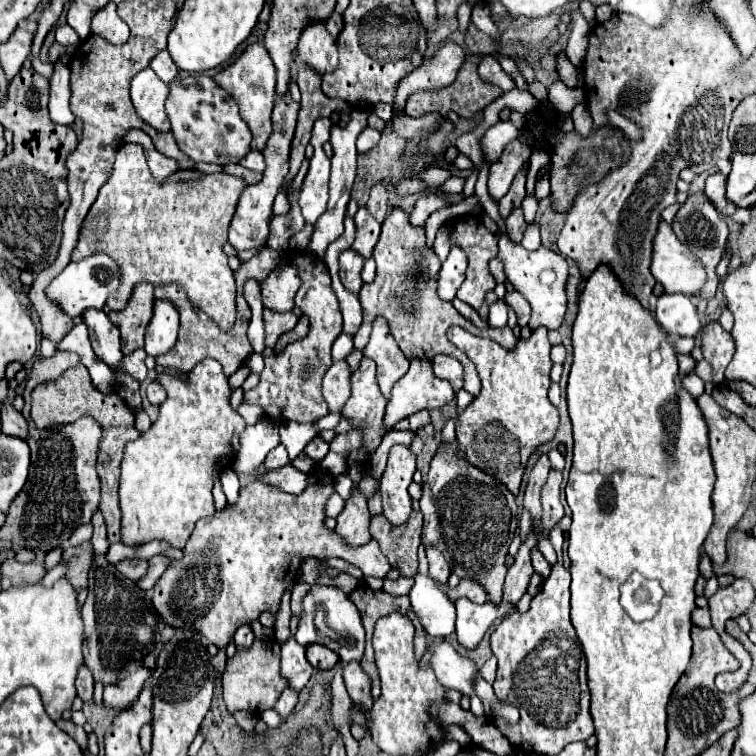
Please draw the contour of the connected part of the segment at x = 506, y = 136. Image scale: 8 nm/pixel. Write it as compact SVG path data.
M498 122L496 126L488 128L486 134L482 136L482 152L488 162L496 162L498 156L502 154L504 146L520 136L520 130L516 130L510 122Z

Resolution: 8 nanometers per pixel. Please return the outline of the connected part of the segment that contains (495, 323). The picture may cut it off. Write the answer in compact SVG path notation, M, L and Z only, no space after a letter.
M498 300L496 304L490 306L488 324L490 324L492 328L502 328L502 326L506 326L506 320L508 320L508 306L506 306L502 300Z

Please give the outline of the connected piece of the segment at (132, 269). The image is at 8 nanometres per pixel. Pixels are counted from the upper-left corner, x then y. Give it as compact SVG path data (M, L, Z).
M122 144L116 152L112 176L102 186L98 200L92 204L82 224L80 240L76 250L72 252L72 260L78 262L90 254L104 252L118 262L118 266L122 268L122 284L118 294L108 298L110 310L124 310L134 286L138 286L140 282L150 282L154 286L176 284L186 292L196 312L208 314L208 318L212 318L216 326L220 326L220 330L230 330L236 320L236 284L234 276L228 276L228 258L222 246L228 242L230 220L234 218L236 202L240 200L240 194L246 190L246 186L248 184L242 178L226 176L222 172L204 176L198 170L178 170L170 174L162 184L158 184L148 168L142 146Z

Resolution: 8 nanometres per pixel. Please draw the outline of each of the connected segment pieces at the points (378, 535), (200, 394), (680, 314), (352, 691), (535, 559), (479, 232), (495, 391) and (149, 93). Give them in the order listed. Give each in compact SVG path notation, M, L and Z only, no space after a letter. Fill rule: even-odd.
M412 510L410 518L400 526L392 526L388 522L388 518L384 518L384 514L376 514L372 518L372 524L370 524L370 534L372 534L372 538L376 538L380 542L380 550L388 558L390 566L396 568L400 572L400 576L406 576L406 578L412 578L412 576L418 574L420 532L422 532L422 514L420 514L420 510Z
M202 360L192 372L186 374L186 380L162 372L158 374L156 382L160 382L168 394L160 406L158 420L138 440L128 442L124 450L120 476L122 542L144 544L150 540L168 540L174 548L184 548L196 520L212 516L216 512L212 500L214 472L218 470L218 460L222 456L228 456L228 464L232 464L234 456L240 452L240 434L246 428L246 420L236 410L232 410L232 388L222 372L220 362L216 360Z
M662 294L656 302L658 324L676 336L698 336L702 322L696 306L686 294Z
M348 662L344 668L344 682L350 698L354 704L364 706L366 710L372 706L372 694L370 694L370 678L360 668L360 662Z
M532 548L532 566L534 566L534 570L540 574L540 576L548 576L550 574L550 564L546 562L546 558L540 554L540 550L538 548Z
M467 215L463 218L457 218L450 226L450 242L452 246L460 246L468 258L466 277L462 286L458 288L458 298L466 304L470 304L474 310L478 310L484 302L484 296L494 290L496 280L488 270L488 260L498 254L498 238L492 232L486 232L483 223L476 217Z
M460 326L448 330L454 342L474 364L482 380L482 390L474 402L458 416L456 440L470 464L498 478L516 496L528 458L544 444L552 442L558 426L558 410L548 400L550 386L550 348L546 330L532 330L530 338L518 338L514 350L504 350L500 344L474 336Z
M152 68L138 72L130 84L130 96L132 96L132 104L138 112L138 116L144 122L148 122L154 128L164 130L164 132L170 130L168 114L164 110L168 90L170 90L170 86L166 82L162 82Z

